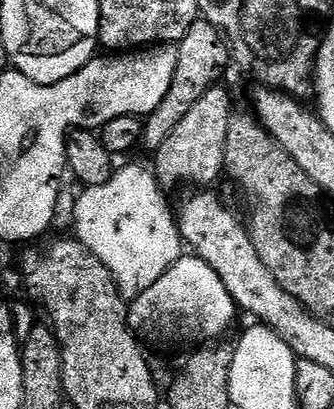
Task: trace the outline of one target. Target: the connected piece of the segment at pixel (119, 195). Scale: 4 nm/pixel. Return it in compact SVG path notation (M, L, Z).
M116 171L108 179L108 183L92 185L81 190L78 202L74 205L74 229L77 240L87 245L93 253L108 267L108 271L113 275L118 283L118 289L122 296L127 299L138 297L164 271L168 271L177 263L178 258L183 256L184 242L182 234L178 231L175 210L170 210L170 205L166 202L163 186L157 176L150 173L122 173Z

